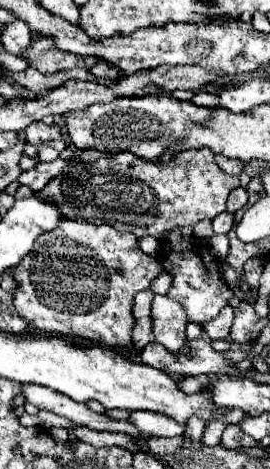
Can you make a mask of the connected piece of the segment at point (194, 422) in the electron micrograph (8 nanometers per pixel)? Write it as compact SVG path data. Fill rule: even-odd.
M191 417L191 419L187 421L187 429L185 429L183 437L189 437L189 439L201 439L201 437L203 437L203 429L205 429L203 421L197 419L197 417Z

